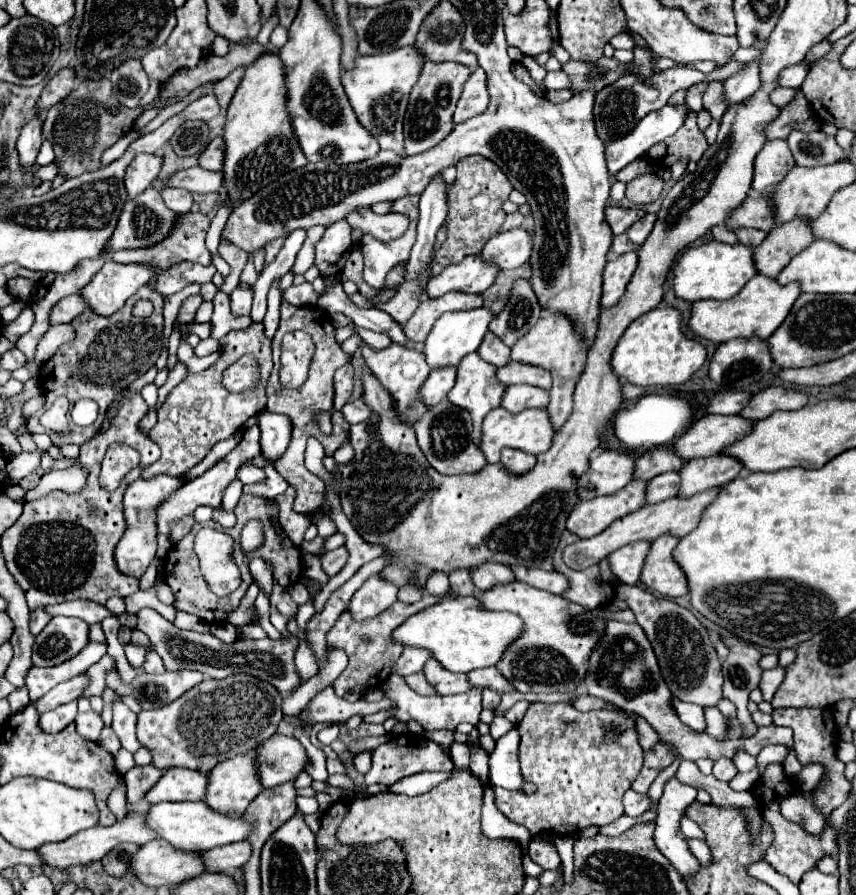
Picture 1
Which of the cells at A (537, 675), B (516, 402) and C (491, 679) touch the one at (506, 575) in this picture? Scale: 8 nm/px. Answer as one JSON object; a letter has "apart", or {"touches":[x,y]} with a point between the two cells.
{"A":{"touches":[495,585]},"B":"apart","C":"apart"}

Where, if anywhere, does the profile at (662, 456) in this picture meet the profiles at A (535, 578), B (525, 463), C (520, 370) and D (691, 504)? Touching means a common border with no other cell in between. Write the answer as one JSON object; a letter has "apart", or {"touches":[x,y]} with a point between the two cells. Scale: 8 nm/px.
{"A":"apart","B":"apart","C":"apart","D":"apart"}

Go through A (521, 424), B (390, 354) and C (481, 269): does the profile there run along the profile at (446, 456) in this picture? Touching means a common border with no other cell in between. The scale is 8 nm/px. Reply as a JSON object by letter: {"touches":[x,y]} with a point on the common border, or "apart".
{"A":{"touches":[482,453]},"B":{"touches":[420,416]},"C":"apart"}

